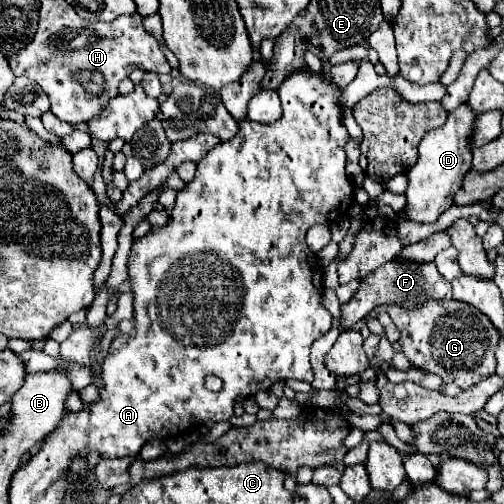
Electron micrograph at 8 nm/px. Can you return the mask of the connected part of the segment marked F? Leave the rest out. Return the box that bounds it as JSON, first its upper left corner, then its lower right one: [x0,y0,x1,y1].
[342,259,452,329]

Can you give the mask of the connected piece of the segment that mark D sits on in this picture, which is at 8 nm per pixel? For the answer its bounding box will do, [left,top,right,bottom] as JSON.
[402,105,474,223]

